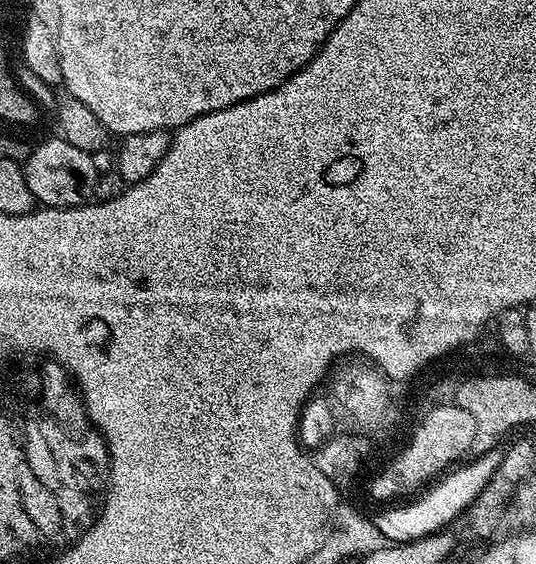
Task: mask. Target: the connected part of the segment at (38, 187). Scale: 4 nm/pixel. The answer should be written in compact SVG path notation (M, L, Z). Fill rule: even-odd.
M52 136L30 149L23 165L27 176L27 188L31 188L34 199L42 207L58 206L71 208L86 205L94 197L93 189L97 186L97 166L94 155L86 150L67 144L61 137Z

